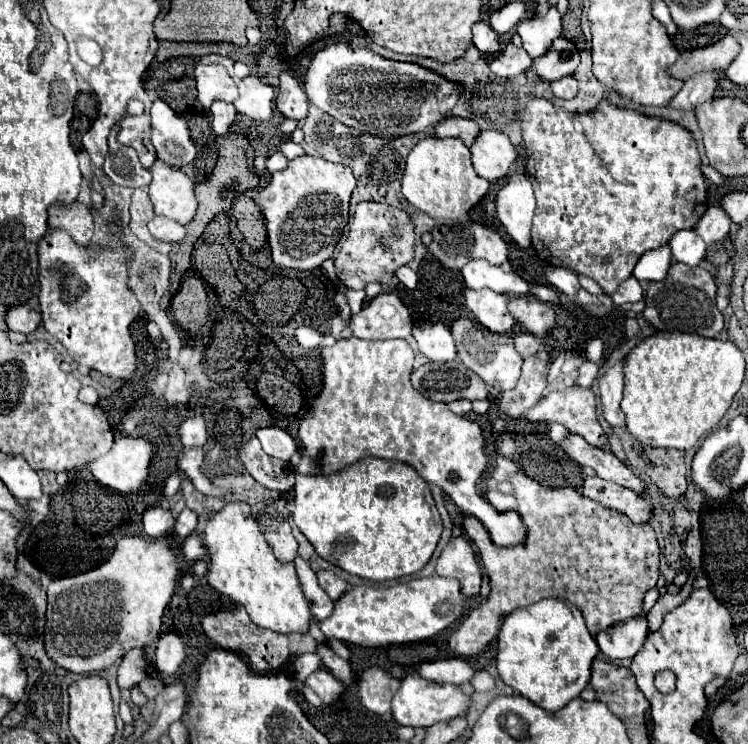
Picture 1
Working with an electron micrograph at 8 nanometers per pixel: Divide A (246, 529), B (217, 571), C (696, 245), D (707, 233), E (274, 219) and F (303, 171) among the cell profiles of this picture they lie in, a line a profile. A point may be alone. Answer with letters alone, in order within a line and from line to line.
A B
C
D
E F

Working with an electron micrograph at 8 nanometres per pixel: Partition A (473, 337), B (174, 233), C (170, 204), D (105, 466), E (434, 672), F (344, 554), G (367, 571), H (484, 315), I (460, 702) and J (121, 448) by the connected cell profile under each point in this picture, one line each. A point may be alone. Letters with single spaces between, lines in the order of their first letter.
A
B
C
D J
E
F G
H
I

